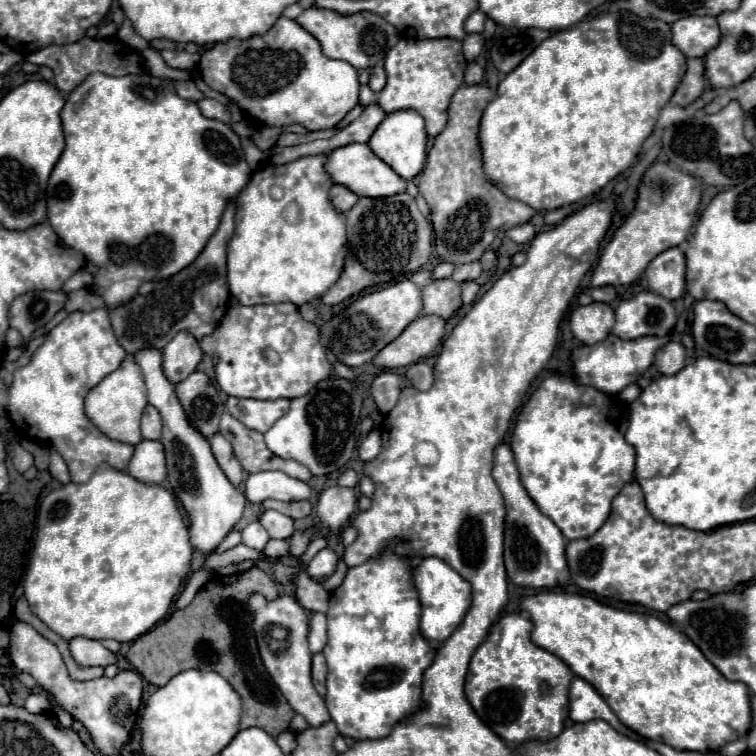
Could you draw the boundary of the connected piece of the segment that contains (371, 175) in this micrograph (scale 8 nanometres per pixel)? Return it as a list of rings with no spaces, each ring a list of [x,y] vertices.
[[[348,144],[342,148],[332,150],[326,156],[324,170],[336,184],[344,184],[348,190],[356,192],[356,196],[368,196],[368,198],[386,198],[394,194],[402,194],[406,190],[406,180],[396,176],[388,164],[384,164],[374,152],[368,148],[368,144]]]

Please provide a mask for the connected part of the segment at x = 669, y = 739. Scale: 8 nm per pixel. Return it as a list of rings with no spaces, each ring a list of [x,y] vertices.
[[[538,592],[532,596],[522,596],[520,606],[530,614],[534,624],[530,636],[532,642],[562,658],[576,676],[588,680],[608,702],[620,722],[640,736],[660,740],[676,750],[712,752],[750,730],[752,720],[748,686],[726,680],[704,658],[696,644],[692,644],[692,640],[688,640],[688,636],[672,624],[662,622],[656,616],[616,610],[590,596],[574,592]]]

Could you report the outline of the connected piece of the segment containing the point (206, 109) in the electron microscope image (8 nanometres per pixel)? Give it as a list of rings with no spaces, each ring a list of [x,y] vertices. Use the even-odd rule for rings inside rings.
[[[202,98],[202,100],[198,100],[196,104],[198,104],[198,108],[200,108],[200,112],[202,112],[204,116],[214,118],[214,120],[220,120],[220,122],[226,122],[226,124],[230,122],[230,112],[228,112],[228,108],[222,106],[220,102],[216,102],[216,100],[212,100],[212,98]]]

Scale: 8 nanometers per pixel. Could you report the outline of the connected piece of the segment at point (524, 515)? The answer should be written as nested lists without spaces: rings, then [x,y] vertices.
[[[498,444],[494,448],[494,468],[492,476],[504,496],[506,502],[506,532],[504,534],[504,562],[508,578],[526,588],[554,588],[568,580],[568,566],[564,556],[566,540],[560,528],[540,512],[534,500],[528,496],[524,486],[520,484],[520,476],[514,464],[514,456],[508,444]]]

